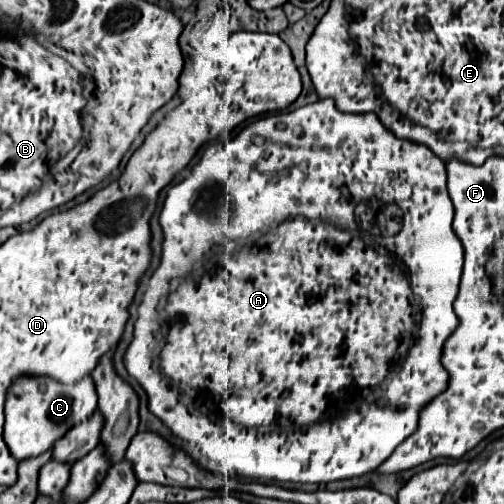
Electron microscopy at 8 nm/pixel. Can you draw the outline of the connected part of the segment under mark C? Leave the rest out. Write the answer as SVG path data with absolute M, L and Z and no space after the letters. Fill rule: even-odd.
M25 377L9 391L5 403L5 433L3 439L17 461L39 457L53 449L53 445L75 425L89 419L97 409L97 393L93 393L93 379L85 377L77 385L57 385L47 377Z

